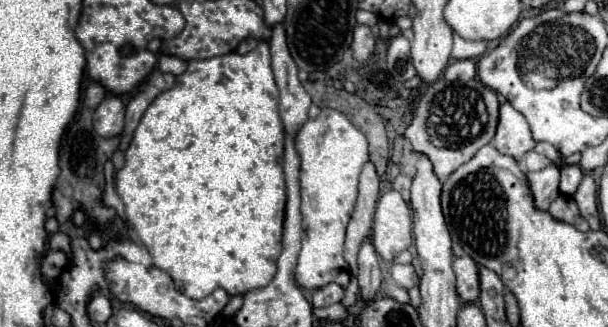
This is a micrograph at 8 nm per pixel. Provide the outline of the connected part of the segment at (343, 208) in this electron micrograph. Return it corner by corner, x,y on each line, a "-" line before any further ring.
323,109
317,119
309,119
299,129
295,147
301,157
299,179
303,215
303,241
295,279
303,289
319,289
329,283
347,287
349,265
343,259
343,241
357,199
359,175
367,163
367,139
343,113

